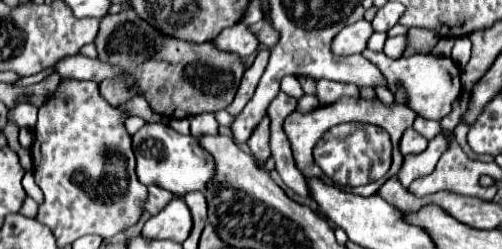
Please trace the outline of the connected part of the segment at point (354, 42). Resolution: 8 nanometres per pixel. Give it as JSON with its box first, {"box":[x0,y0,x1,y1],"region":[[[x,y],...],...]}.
{"box":[330,20,372,56],"region":[[[358,20],[356,24],[344,26],[332,40],[330,50],[336,56],[348,56],[348,54],[358,54],[366,48],[366,40],[372,34],[372,26],[366,20]]]}

